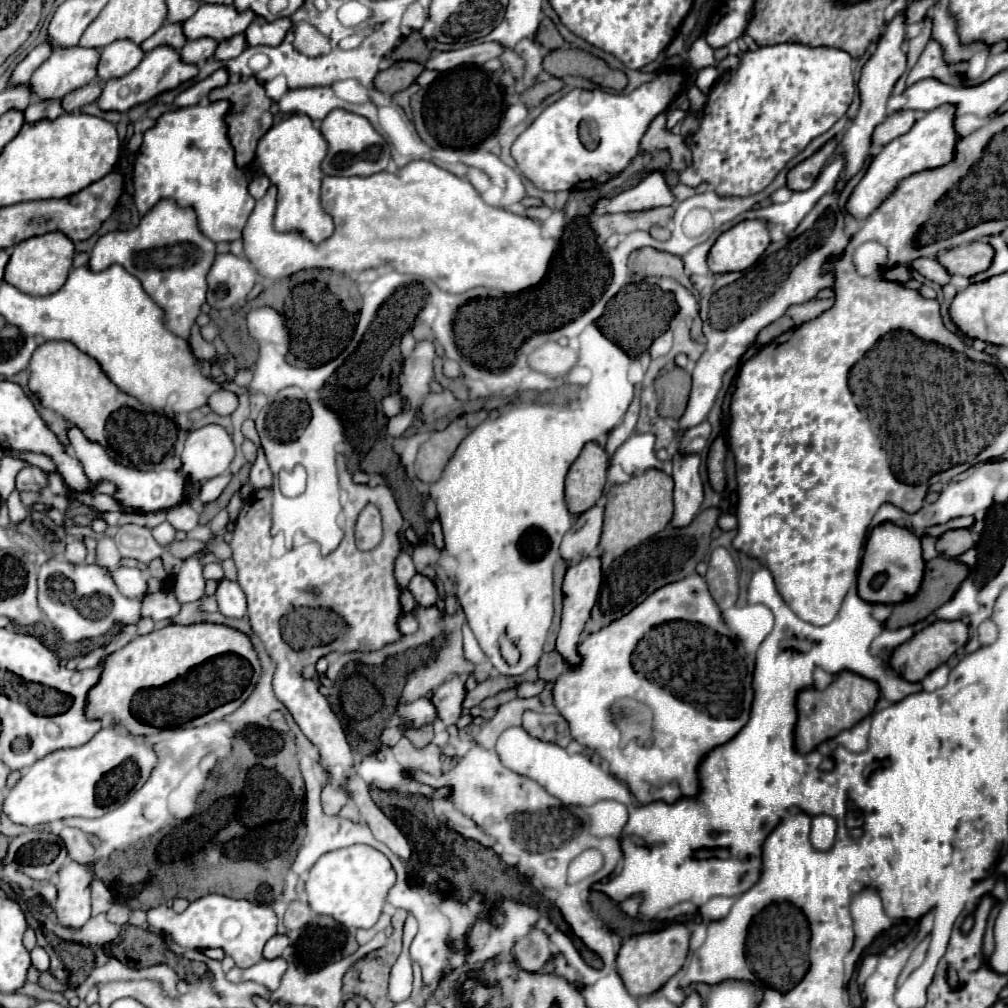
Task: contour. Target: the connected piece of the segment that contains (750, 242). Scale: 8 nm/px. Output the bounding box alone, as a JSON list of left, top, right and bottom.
[709,219,771,273]

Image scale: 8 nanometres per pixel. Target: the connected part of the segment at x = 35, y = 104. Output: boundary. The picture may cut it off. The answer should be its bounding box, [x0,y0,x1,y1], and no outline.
[25,95,63,123]

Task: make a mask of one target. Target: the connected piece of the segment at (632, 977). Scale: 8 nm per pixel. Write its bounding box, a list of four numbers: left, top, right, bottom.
[617,923,689,997]

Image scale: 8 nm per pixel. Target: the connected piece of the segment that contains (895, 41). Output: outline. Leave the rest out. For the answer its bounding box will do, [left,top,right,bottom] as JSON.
[841,9,907,183]

